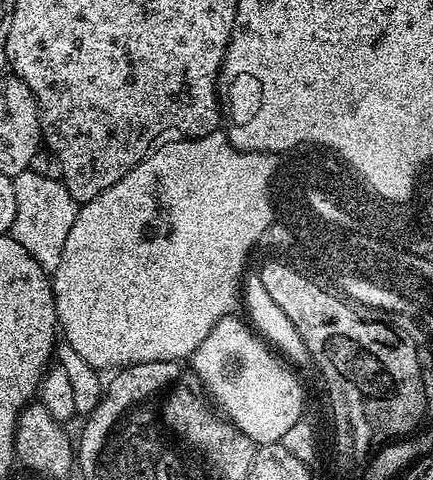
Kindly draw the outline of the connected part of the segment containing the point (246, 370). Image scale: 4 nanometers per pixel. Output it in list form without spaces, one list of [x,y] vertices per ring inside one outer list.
[[[225,317],[212,327],[208,339],[194,352],[192,369],[226,420],[248,435],[255,446],[272,445],[281,442],[292,423],[303,420],[306,393],[297,375],[290,370],[293,368],[239,317]]]

